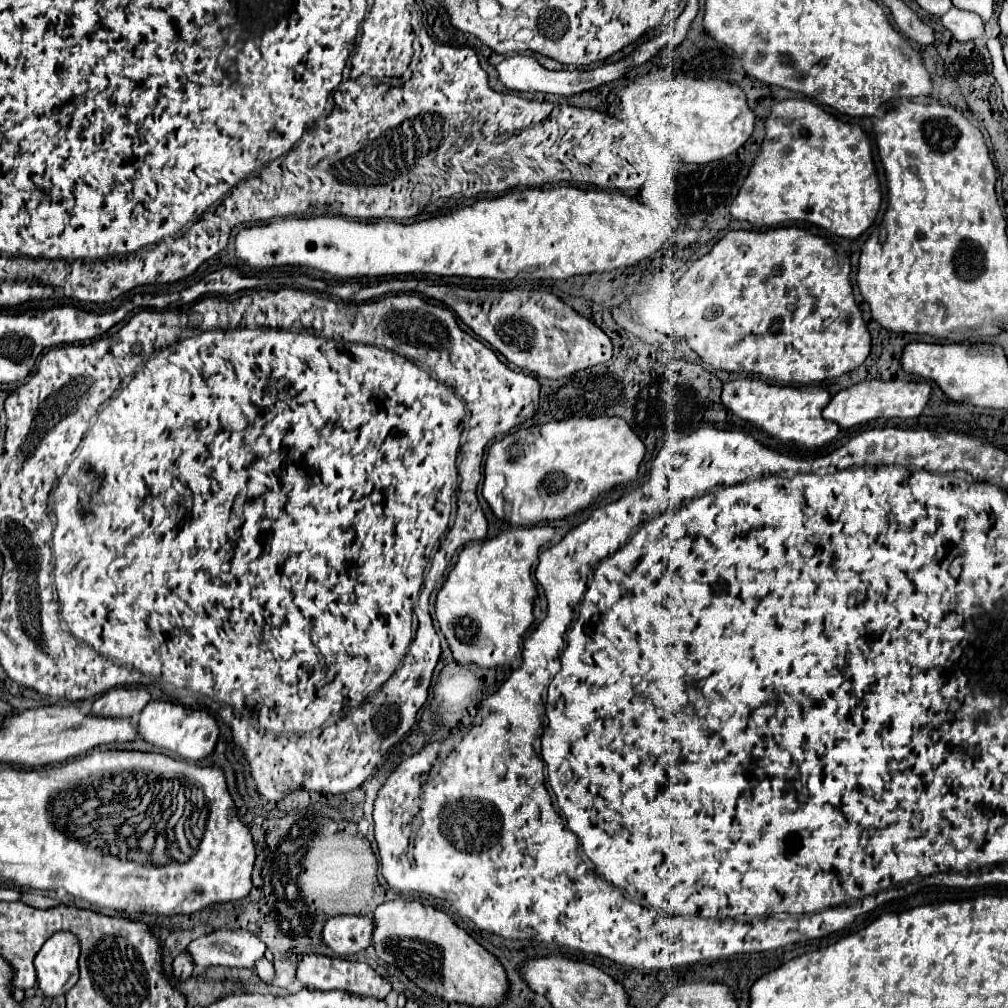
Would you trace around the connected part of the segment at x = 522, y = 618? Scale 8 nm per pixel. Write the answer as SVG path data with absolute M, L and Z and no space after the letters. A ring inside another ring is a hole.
M528 526L500 532L492 540L474 542L462 548L458 562L450 570L444 586L436 596L436 618L440 630L444 632L454 660L460 664L476 664L478 668L498 668L512 664L522 654L522 638L526 630L534 624L534 598L536 586L530 578L534 560L538 560L542 544L550 542L554 536L552 526Z

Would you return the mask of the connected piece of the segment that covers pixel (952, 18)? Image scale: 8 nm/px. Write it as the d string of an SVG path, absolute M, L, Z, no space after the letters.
M952 8L940 20L952 32L952 36L960 42L968 42L968 40L980 38L984 34L984 22L980 20L980 16L966 12L966 10Z

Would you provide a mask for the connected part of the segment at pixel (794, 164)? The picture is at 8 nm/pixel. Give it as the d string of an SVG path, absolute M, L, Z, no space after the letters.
M780 100L766 118L766 136L732 202L730 214L754 226L804 220L842 238L858 238L876 218L882 202L866 132L838 120L808 100Z

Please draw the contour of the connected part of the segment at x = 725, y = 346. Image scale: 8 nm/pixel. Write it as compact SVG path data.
M782 226L782 228L770 228L766 232L754 232L754 230L728 230L728 234L718 240L712 250L698 258L678 280L676 284L676 298L666 300L648 300L646 308L646 322L640 324L642 328L648 326L648 330L658 330L668 336L676 336L678 340L684 340L706 364L726 370L726 372L746 372L746 374L760 374L766 380L774 382L796 382L796 384L810 384L820 382L828 378L838 378L854 368L858 368L866 356L870 354L870 332L862 320L862 312L854 302L852 284L850 284L850 260L846 254L836 250L824 236L816 236L808 230L797 226Z

